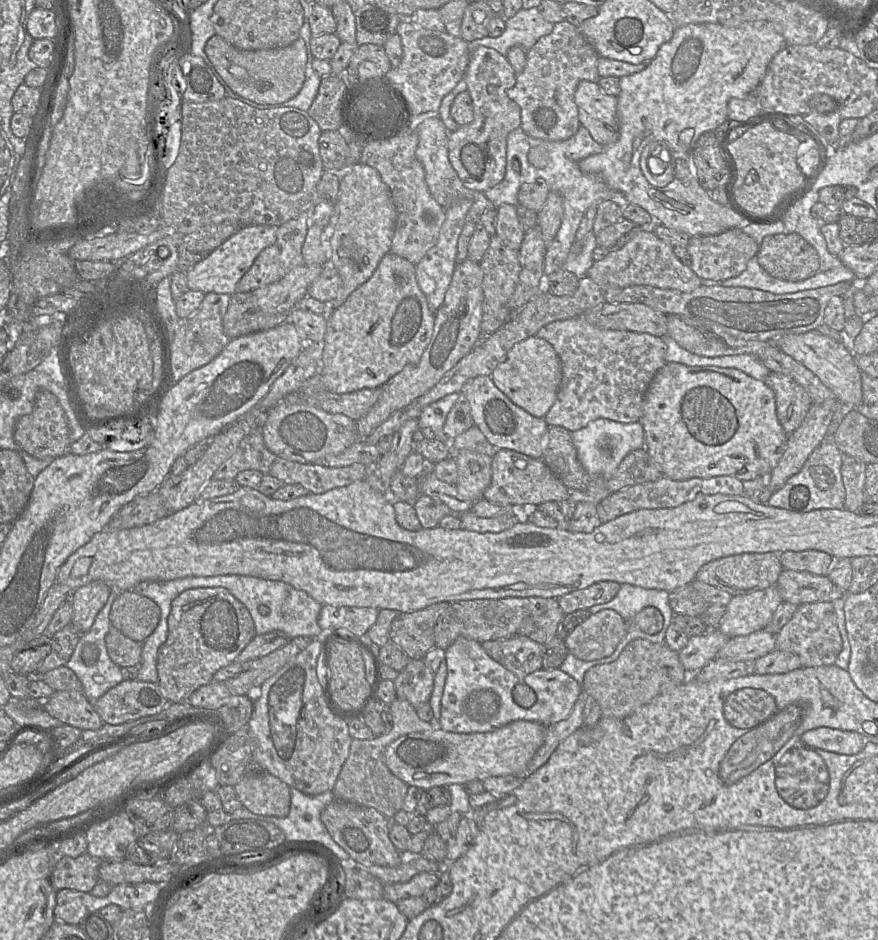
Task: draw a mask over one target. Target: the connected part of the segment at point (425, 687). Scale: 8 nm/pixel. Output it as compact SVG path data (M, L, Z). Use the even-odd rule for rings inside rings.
M410 659L394 680L396 699L404 699L415 708L429 702L434 688L434 674L423 659Z

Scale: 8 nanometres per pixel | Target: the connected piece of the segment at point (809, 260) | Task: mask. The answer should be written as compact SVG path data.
M795 233L766 236L759 245L757 259L771 276L789 282L808 279L820 268L817 251Z

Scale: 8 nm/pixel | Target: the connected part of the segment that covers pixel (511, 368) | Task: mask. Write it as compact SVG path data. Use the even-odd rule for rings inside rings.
M533 336L514 345L496 366L491 378L514 404L535 417L545 418L557 399L562 381L562 365L553 346Z

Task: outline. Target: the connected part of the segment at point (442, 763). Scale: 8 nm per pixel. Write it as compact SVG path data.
M513 721L500 728L485 733L453 733L439 727L430 731L415 732L403 735L391 742L384 751L384 762L394 776L408 786L416 786L428 791L435 786L464 784L471 780L481 782L492 776L518 776L523 773L545 739L547 727L530 721Z

